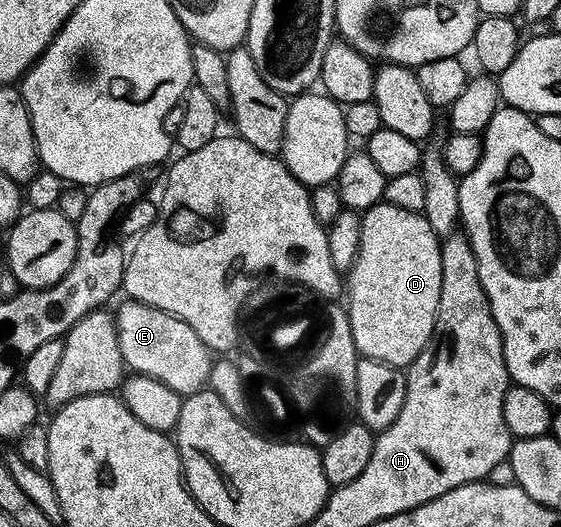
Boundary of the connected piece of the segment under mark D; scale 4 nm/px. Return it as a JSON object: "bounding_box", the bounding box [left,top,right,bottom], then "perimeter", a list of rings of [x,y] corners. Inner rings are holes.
{"bounding_box":[345,203,441,367],"perimeter":[[[380,203],[362,210],[360,243],[355,262],[345,277],[345,308],[353,327],[353,343],[360,358],[368,357],[386,365],[410,367],[431,342],[441,299],[441,241],[422,213],[405,211]]]}

